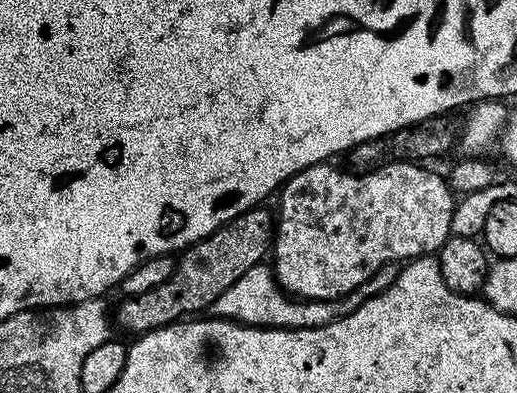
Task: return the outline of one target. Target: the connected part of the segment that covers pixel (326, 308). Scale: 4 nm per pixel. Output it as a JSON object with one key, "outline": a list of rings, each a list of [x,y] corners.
{"outline":[[[268,265],[252,266],[247,272],[243,272],[243,276],[239,276],[239,280],[235,280],[235,284],[231,284],[231,288],[227,288],[227,292],[223,292],[223,296],[219,296],[219,300],[215,300],[211,310],[218,318],[228,318],[231,322],[244,322],[246,326],[268,326],[279,330],[310,330],[316,326],[326,326],[329,322],[336,322],[338,318],[346,313],[347,306],[344,301],[336,302],[311,302],[294,298],[285,293],[281,289],[281,285]]]}

